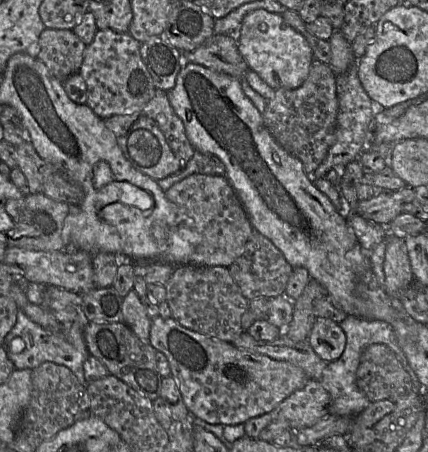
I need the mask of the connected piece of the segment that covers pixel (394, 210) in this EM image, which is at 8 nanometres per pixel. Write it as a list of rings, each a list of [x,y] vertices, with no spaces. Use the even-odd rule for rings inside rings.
[[[379,191],[372,198],[358,202],[357,214],[365,220],[386,226],[402,213],[402,204],[393,199],[391,192]]]

